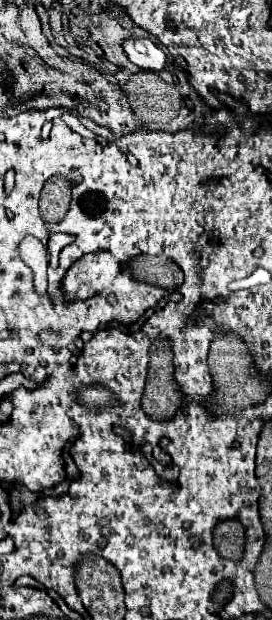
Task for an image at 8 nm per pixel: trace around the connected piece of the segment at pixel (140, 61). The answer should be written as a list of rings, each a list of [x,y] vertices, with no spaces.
[[[131,37],[123,41],[123,49],[127,53],[127,57],[131,59],[131,63],[135,63],[141,69],[149,69],[149,71],[161,71],[167,65],[167,55],[163,53],[163,49],[153,43],[151,39],[145,37]]]

